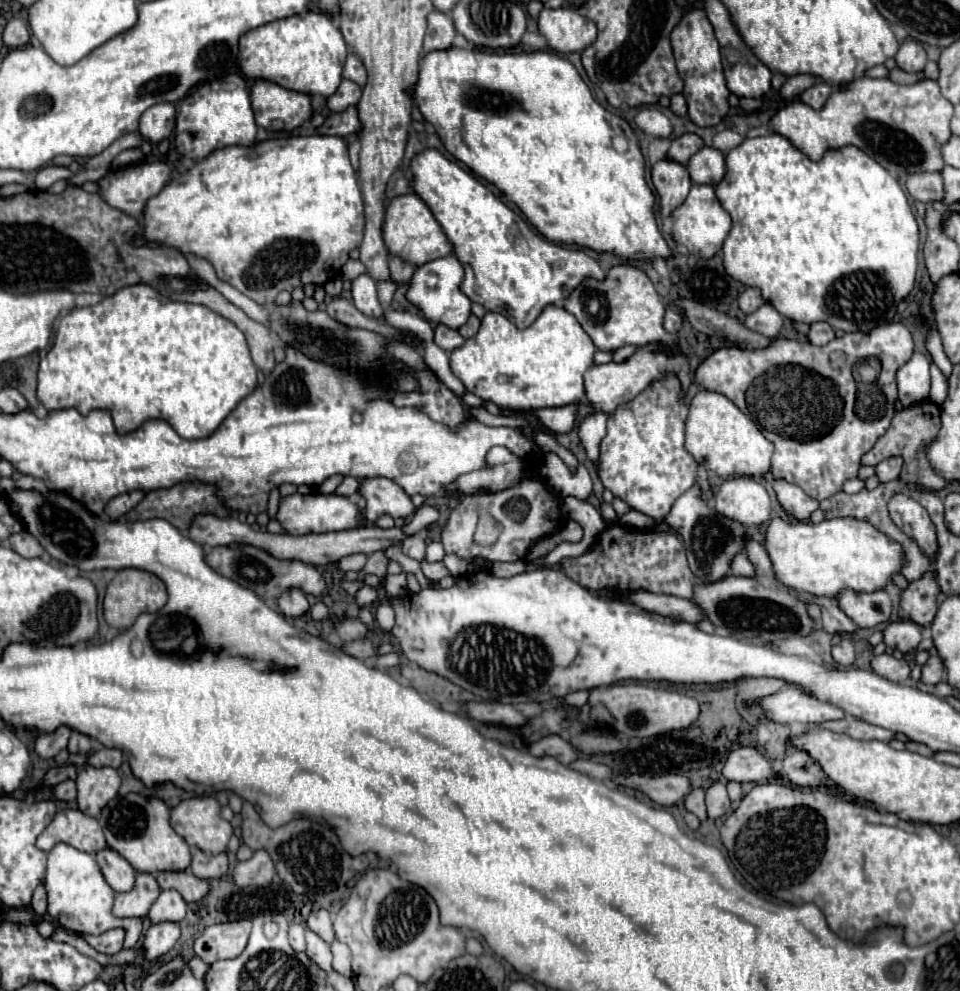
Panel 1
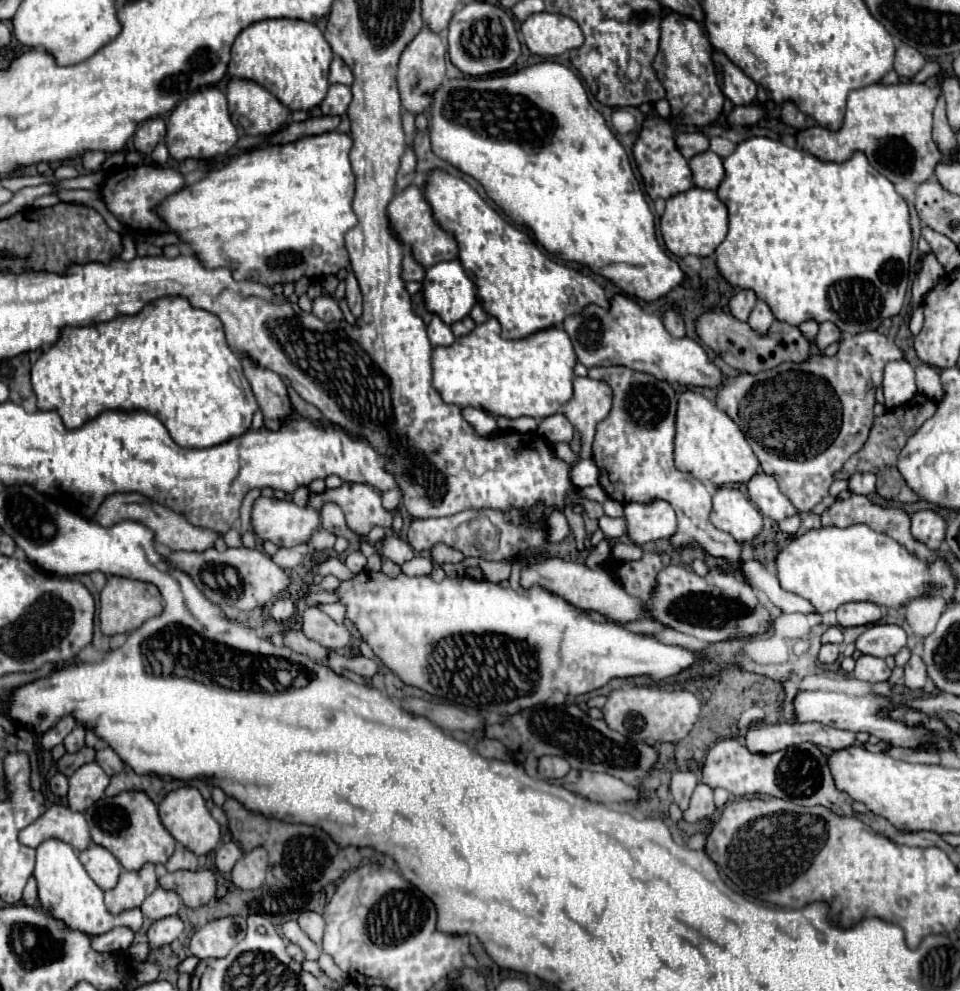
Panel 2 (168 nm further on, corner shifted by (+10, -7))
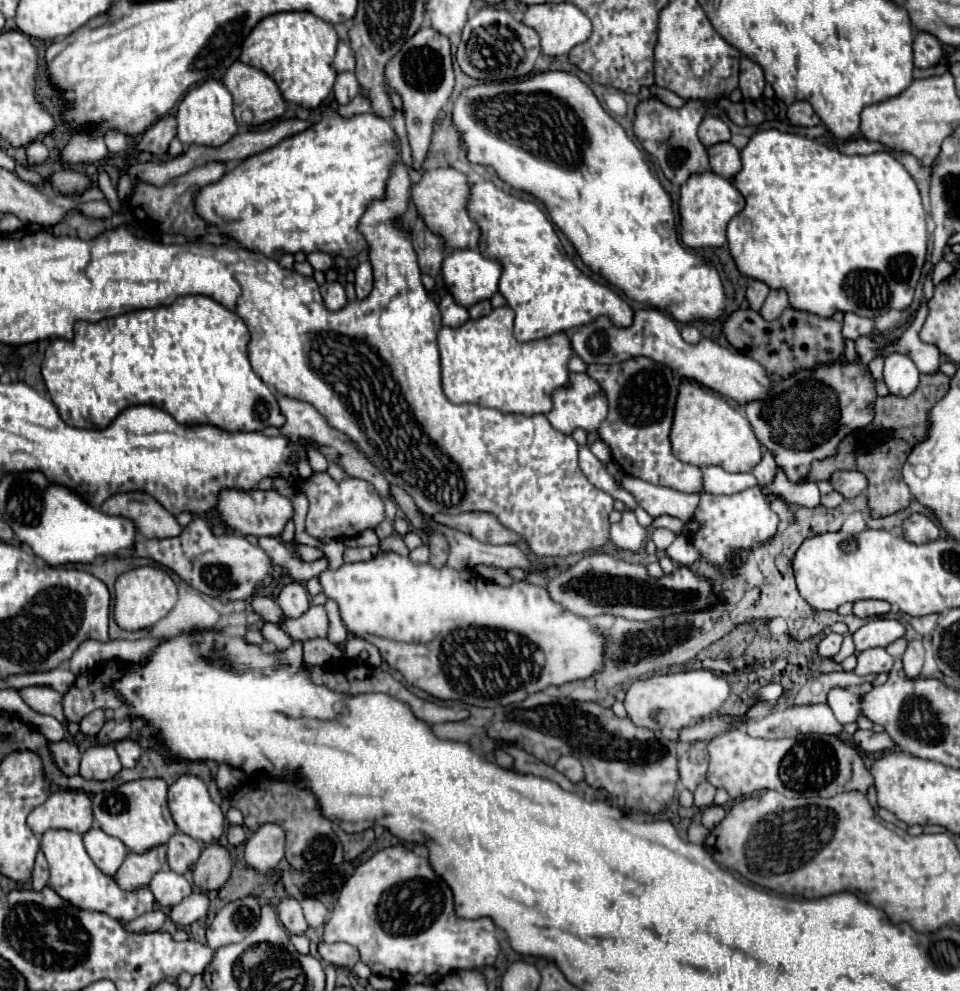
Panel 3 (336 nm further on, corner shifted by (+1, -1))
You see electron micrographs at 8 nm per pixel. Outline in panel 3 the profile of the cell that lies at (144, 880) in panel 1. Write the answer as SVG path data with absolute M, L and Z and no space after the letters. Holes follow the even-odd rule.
M157 846L147 854L127 854L125 862L115 874L115 882L121 890L133 892L137 888L149 886L149 880L161 872L167 864L167 846Z

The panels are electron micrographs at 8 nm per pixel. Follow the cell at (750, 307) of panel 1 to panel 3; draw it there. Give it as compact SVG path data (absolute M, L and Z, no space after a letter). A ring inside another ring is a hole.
M751 280L751 282L749 282L749 286L747 286L747 302L749 302L749 306L751 306L753 310L757 310L757 312L761 310L761 304L765 302L767 294L769 294L767 284L763 284L763 282L759 282L759 280Z

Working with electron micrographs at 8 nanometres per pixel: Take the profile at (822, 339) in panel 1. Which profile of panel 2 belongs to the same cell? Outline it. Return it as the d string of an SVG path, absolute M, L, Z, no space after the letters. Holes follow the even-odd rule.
M822 322L820 324L820 332L818 332L818 336L814 338L814 342L816 342L816 346L820 348L820 350L824 350L826 346L830 346L832 342L840 342L842 340L842 332L840 332L840 328L836 326L836 324L832 324L832 322Z

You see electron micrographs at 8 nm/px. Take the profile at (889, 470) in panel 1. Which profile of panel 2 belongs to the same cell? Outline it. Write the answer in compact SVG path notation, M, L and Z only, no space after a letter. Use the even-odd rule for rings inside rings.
M852 474L848 478L848 490L852 494L868 496L876 488L876 476L874 474Z

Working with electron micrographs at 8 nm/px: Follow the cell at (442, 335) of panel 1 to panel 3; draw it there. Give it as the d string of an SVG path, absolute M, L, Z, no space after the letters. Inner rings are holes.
M447 294L443 296L441 304L441 318L443 318L443 326L449 326L449 328L461 328L467 320L469 320L469 314L467 314L467 308L455 304L453 296Z

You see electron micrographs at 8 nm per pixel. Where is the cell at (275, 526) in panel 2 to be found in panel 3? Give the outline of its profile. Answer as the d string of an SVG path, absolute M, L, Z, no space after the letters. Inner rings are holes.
M223 490L219 496L219 516L229 528L239 530L243 536L253 534L257 538L261 538L261 536L279 538L285 524L289 520L293 520L295 510L293 510L291 500L287 496L281 496L275 490L267 490L267 492L263 492L263 490L249 490L249 492Z

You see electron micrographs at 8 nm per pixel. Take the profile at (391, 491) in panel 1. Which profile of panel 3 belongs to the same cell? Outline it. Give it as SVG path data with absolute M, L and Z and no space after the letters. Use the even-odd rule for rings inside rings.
M327 472L313 474L307 482L297 482L299 492L303 492L309 500L309 514L307 514L307 532L317 538L353 538L367 528L377 528L385 518L385 504L379 492L367 480L345 478L343 482L335 482Z

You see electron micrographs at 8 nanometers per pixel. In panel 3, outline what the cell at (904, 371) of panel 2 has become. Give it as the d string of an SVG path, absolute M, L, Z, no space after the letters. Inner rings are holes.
M895 352L885 358L883 376L885 376L885 384L893 396L909 396L917 388L921 372L911 362L911 358Z

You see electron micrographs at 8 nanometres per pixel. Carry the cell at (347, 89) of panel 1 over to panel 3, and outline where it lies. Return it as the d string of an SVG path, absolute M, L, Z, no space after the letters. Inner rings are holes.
M341 72L341 74L337 76L333 94L335 94L337 104L347 104L347 102L351 102L351 100L359 94L359 82L357 82L355 74L353 74L353 72Z

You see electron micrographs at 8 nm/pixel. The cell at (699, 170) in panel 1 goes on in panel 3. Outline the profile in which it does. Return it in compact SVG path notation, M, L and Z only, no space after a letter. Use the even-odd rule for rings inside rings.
M721 142L721 144L709 146L707 152L709 152L709 162L711 162L711 172L731 180L741 170L739 150L733 144Z

